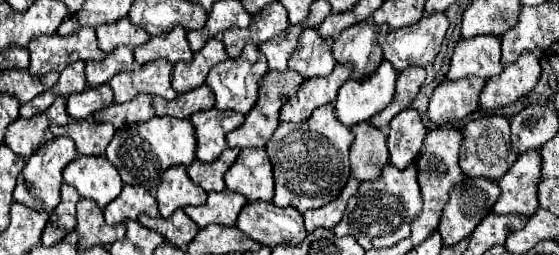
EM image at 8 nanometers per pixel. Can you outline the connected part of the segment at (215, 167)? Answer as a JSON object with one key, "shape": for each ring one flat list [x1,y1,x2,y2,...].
{"shape":[[226,149,212,163,202,163,196,159,188,167,188,175,196,185,200,185,206,191,222,191,222,189,226,189,224,187,224,173,228,171,228,167,232,167,238,153,240,153,240,149]]}

